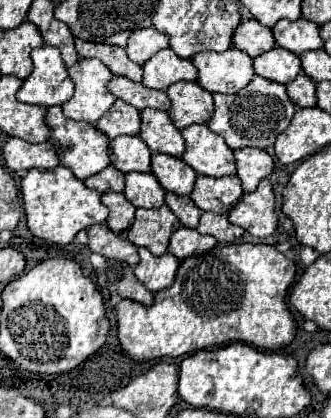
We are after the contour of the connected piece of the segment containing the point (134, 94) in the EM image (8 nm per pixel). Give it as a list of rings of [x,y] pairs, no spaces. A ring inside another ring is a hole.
[[[114,77],[108,83],[108,89],[122,101],[134,105],[136,109],[146,109],[146,107],[154,107],[154,109],[162,109],[168,111],[170,109],[170,99],[166,95],[166,91],[160,89],[148,89],[142,87],[140,83],[134,83],[130,79],[122,79],[122,77]]]

